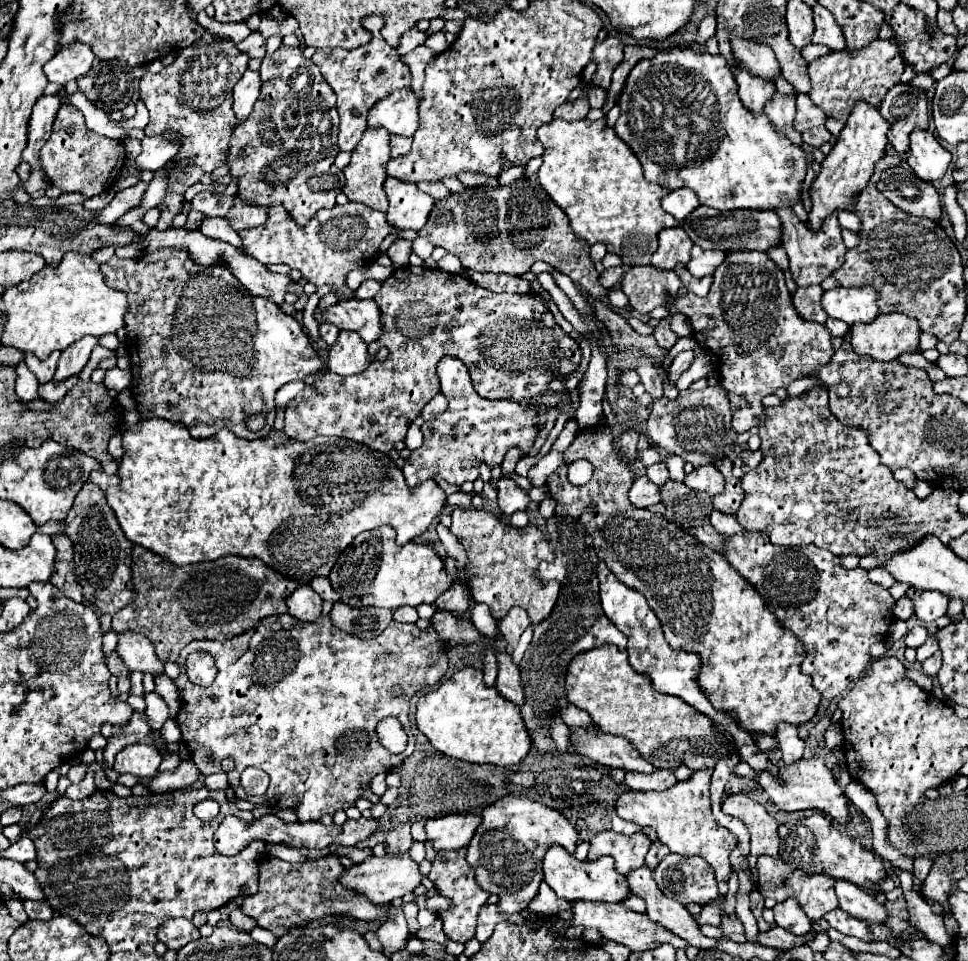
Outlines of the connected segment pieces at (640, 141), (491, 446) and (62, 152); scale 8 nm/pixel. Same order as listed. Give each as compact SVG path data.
M680 47L664 49L654 59L644 59L632 69L618 105L620 119L614 129L636 153L648 181L660 183L670 191L688 187L698 195L700 205L718 211L776 211L800 201L802 181L808 171L806 151L786 141L786 135L778 133L764 113L754 115L742 105L734 73L730 73L722 55L712 57L710 53L694 53Z
M444 357L438 363L438 377L442 383L442 393L448 399L448 409L438 419L422 425L424 443L420 449L410 453L402 467L410 487L434 479L436 475L444 477L450 485L460 487L464 481L478 479L478 465L482 461L490 467L500 465L510 447L520 447L524 455L528 455L540 431L536 409L524 409L512 401L490 401L478 397L464 363L454 357Z
M68 103L60 107L52 135L40 151L42 171L46 173L48 181L60 187L64 193L82 193L84 197L94 197L106 191L116 175L120 177L124 157L124 145L120 141L88 131L82 113Z

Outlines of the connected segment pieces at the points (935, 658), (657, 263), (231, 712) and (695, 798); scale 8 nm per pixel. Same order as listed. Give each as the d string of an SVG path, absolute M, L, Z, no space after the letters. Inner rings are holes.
M936 651L930 659L926 659L926 661L922 663L922 671L924 671L926 675L930 675L930 677L936 677L940 665L942 665L942 657L940 657L940 653Z
M672 227L672 229L662 229L658 235L658 251L652 255L652 265L658 269L674 269L678 263L686 265L690 261L690 249L692 241L684 233L682 227Z
M286 613L266 617L256 629L226 643L192 641L180 651L178 665L180 675L174 679L174 685L182 707L176 715L176 723L182 731L182 743L188 747L196 767L204 775L220 773L220 761L232 757L236 769L228 771L228 783L236 791L236 797L272 809L294 807L300 799L296 813L298 821L304 823L318 821L324 813L334 815L338 809L352 807L362 797L362 789L370 787L370 781L378 773L392 771L412 755L416 741L408 721L410 699L424 687L436 685L446 675L448 657L432 627L418 629L410 623L392 621L378 639L364 641L350 633L342 633L332 625L328 615L312 623L302 623ZM192 651L208 651L216 659L218 675L212 687L196 687L188 681L184 661ZM390 715L398 717L408 733L408 749L400 755L390 755L376 737L376 723ZM246 767L260 767L270 775L270 787L264 795L250 797L240 787L240 773Z
M700 769L694 771L686 781L678 781L674 787L660 791L660 793L638 793L628 791L624 793L616 803L616 813L632 821L636 825L650 825L658 831L658 839L668 845L672 853L692 857L700 855L716 873L718 881L730 879L732 865L730 865L730 853L738 845L738 839L724 827L720 827L714 821L712 807L710 807L710 777L712 769Z

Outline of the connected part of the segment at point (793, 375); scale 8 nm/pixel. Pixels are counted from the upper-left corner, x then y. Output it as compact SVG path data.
M730 251L726 255L726 261L716 269L714 283L710 293L702 299L694 293L686 293L684 297L676 295L672 309L668 309L670 315L686 315L694 337L700 345L706 345L716 357L718 357L718 373L720 373L720 385L726 389L730 399L730 411L732 411L732 429L736 433L750 431L750 427L760 427L764 417L762 397L774 393L778 387L786 387L788 383L806 377L806 373L814 373L814 369L820 369L830 361L834 355L834 349L830 345L830 333L824 325L802 321L792 305L792 297L784 283L784 273L780 267L772 263L768 253L754 253L754 251Z

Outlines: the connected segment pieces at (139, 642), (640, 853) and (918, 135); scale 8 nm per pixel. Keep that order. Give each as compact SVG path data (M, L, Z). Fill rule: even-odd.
M118 633L116 653L130 671L142 671L158 675L164 671L164 663L158 661L154 645L140 633Z
M604 831L590 839L588 861L596 861L604 855L610 855L616 861L618 873L626 875L644 865L644 857L650 849L650 843L652 841L642 831L630 837L614 833L614 831Z
M914 129L910 135L908 165L912 171L926 183L938 181L944 177L950 165L950 153L938 143L938 139L924 129Z

